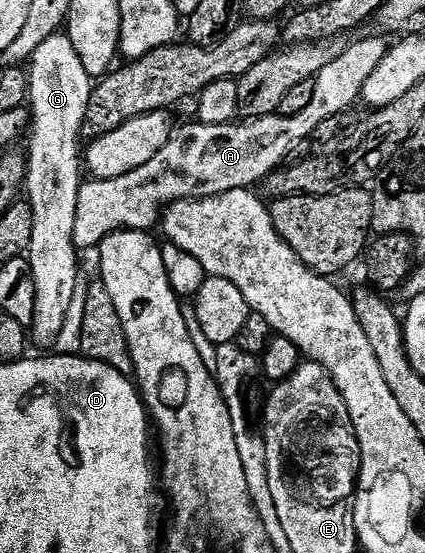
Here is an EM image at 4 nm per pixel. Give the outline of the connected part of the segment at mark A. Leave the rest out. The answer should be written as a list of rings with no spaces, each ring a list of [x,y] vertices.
[[[361,38],[358,42],[350,41],[345,51],[327,64],[323,72],[319,72],[313,79],[315,84],[315,96],[311,96],[311,104],[303,108],[295,116],[283,116],[280,112],[268,114],[262,118],[250,118],[238,121],[236,124],[217,125],[215,123],[201,123],[198,120],[191,121],[190,126],[179,125],[172,131],[166,146],[158,151],[147,164],[127,172],[126,175],[114,179],[99,179],[82,181],[79,188],[79,200],[75,212],[75,230],[73,232],[73,245],[82,251],[100,247],[101,241],[114,234],[116,230],[144,230],[152,231],[158,225],[159,219],[165,209],[173,202],[181,202],[184,198],[210,198],[226,194],[232,190],[247,190],[264,183],[265,177],[272,170],[278,169],[286,161],[285,158],[301,141],[312,139],[315,128],[323,124],[323,120],[341,118],[344,110],[352,108],[359,102],[363,88],[367,84],[371,72],[379,68],[387,49],[387,42],[381,38]]]

